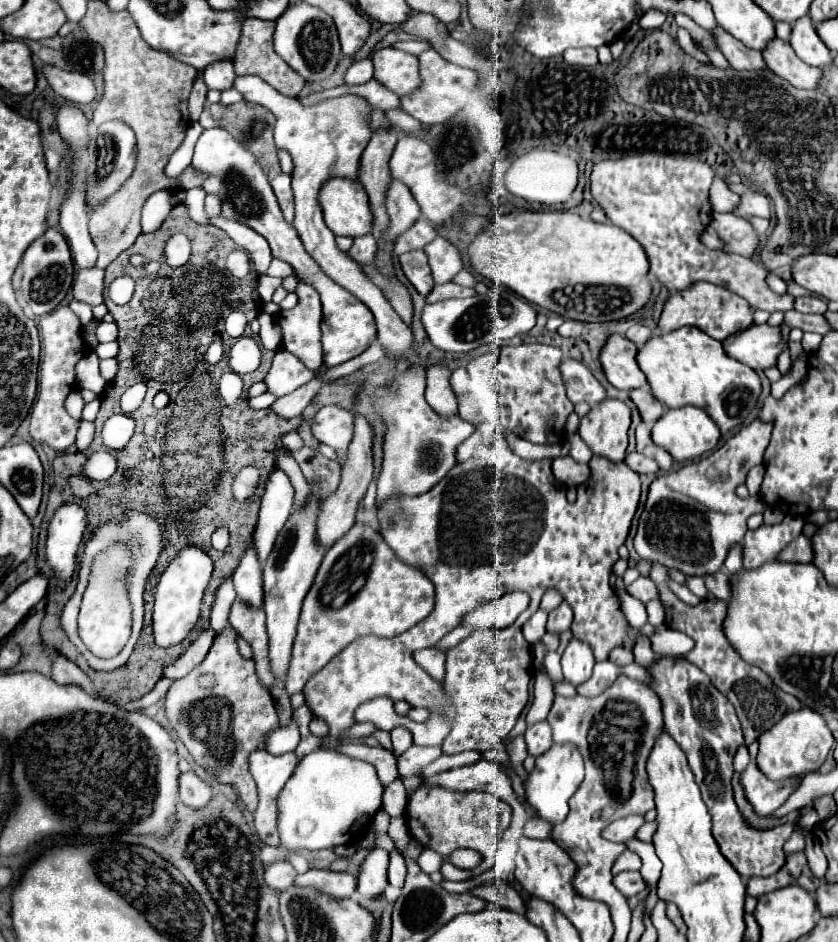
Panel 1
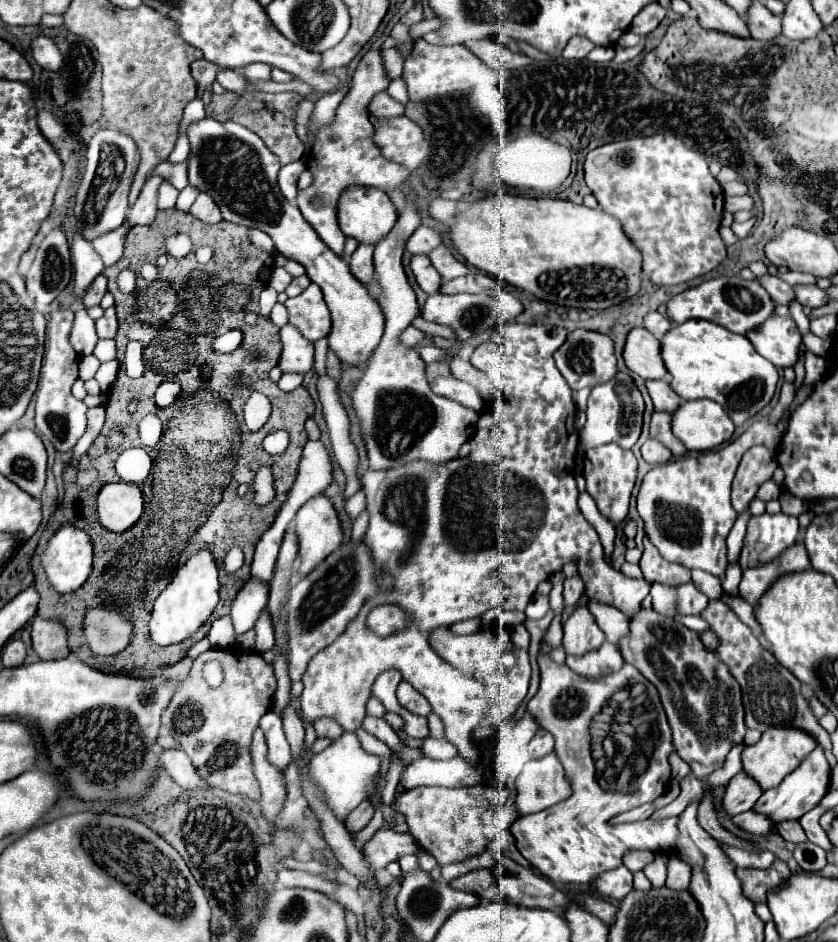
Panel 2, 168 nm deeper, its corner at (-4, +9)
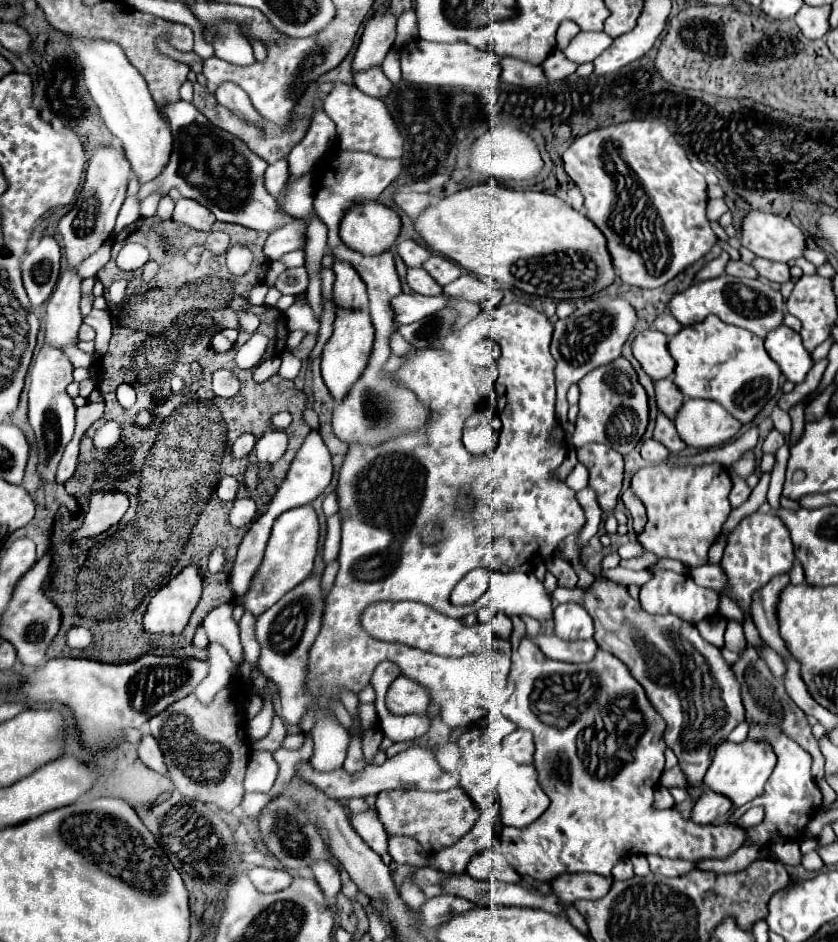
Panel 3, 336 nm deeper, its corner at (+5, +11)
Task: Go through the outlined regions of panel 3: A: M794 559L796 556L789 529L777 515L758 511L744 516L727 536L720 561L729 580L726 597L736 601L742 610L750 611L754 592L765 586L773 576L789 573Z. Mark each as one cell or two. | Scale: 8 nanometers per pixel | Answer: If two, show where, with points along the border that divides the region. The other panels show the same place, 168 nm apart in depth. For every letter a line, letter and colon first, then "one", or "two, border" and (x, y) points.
A: one

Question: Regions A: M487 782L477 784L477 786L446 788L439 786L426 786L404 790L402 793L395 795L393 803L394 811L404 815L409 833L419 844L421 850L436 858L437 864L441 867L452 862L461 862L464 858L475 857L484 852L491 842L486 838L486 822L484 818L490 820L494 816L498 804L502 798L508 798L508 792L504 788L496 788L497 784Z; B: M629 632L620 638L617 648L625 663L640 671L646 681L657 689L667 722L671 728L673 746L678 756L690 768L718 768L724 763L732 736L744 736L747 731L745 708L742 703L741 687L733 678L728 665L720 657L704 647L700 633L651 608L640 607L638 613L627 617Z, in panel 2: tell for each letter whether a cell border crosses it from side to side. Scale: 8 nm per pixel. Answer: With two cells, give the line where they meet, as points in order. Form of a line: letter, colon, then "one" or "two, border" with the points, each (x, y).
A: one
B: one

